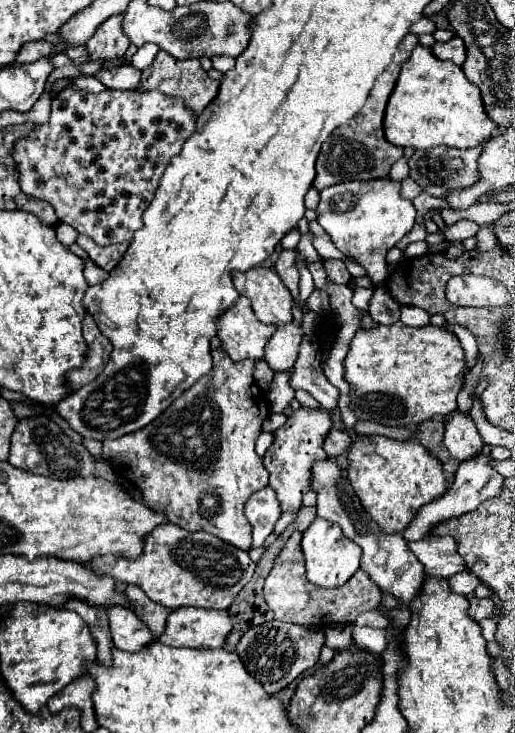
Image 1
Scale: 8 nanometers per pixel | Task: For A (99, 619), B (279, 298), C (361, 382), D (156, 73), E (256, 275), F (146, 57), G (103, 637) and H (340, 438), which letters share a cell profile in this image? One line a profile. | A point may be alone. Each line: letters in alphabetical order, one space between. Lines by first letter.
A G
B E
C
D
F
H

